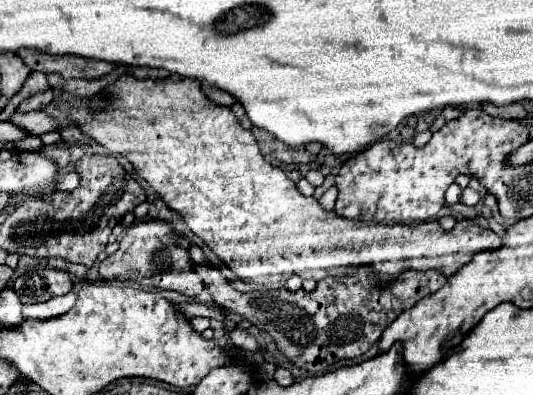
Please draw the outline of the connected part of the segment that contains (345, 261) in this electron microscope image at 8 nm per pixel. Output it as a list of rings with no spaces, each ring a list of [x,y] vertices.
[[[124,72],[114,84],[102,90],[102,96],[110,98],[110,110],[72,108],[68,112],[70,120],[112,154],[128,158],[136,174],[150,184],[164,204],[178,212],[188,228],[244,282],[267,285],[284,282],[292,274],[322,280],[324,276],[346,276],[358,266],[368,266],[370,272],[376,274],[380,286],[384,286],[388,282],[392,284],[398,274],[410,268],[434,268],[444,276],[452,276],[462,264],[466,264],[466,254],[498,250],[498,246],[504,244],[498,234],[490,228],[482,228],[474,220],[458,220],[452,230],[444,232],[438,220],[420,224],[350,222],[332,210],[324,210],[314,196],[302,196],[286,172],[268,164],[260,156],[254,134],[240,126],[230,108],[218,106],[206,98],[198,80],[182,76],[138,80],[130,72]]]

